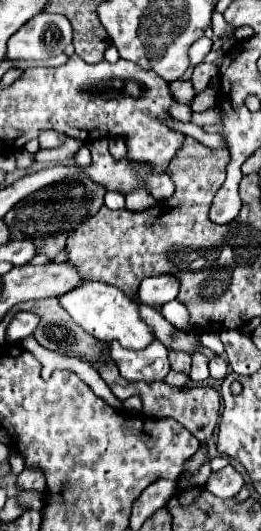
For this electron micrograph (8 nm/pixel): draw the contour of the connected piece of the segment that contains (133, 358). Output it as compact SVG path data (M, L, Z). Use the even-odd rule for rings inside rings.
M155 337L145 349L133 351L119 345L119 341L111 343L111 357L119 367L119 373L127 381L163 381L171 371L167 359L167 347Z

